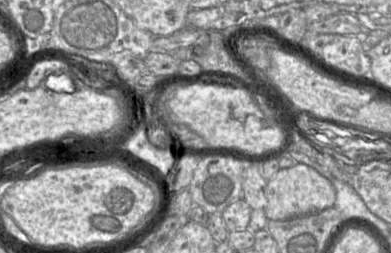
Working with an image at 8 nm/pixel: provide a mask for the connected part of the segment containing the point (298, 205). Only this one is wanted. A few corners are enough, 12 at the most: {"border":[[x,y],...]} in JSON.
{"border":[[281,168],[265,187],[269,220],[333,207],[336,190],[314,168]]}

